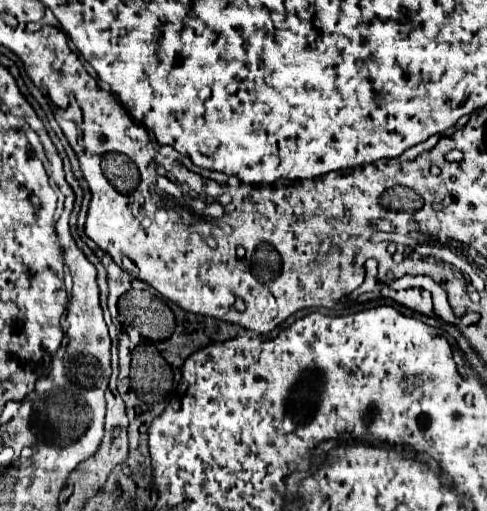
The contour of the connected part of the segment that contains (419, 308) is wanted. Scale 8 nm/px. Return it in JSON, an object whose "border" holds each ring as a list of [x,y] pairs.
{"border":[[[392,290],[392,300],[396,300],[398,304],[402,304],[414,312],[434,316],[432,296],[426,290]]]}

